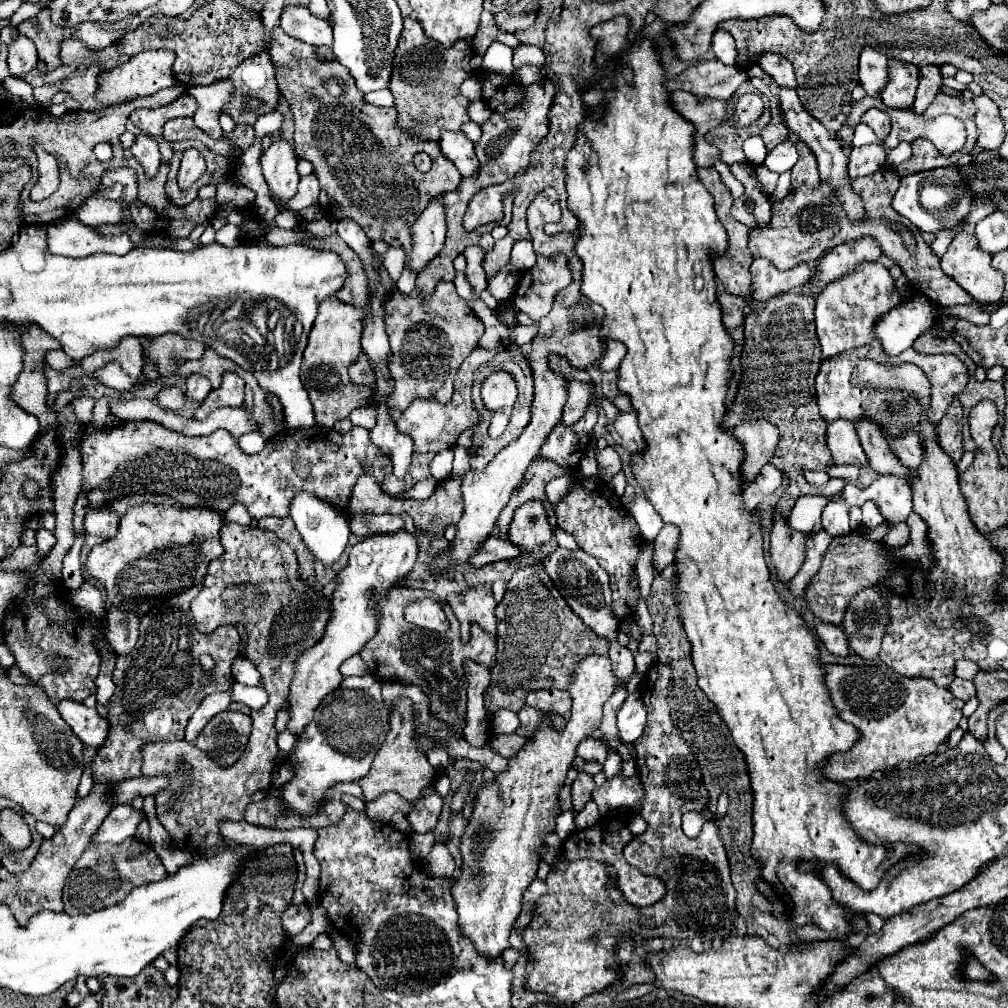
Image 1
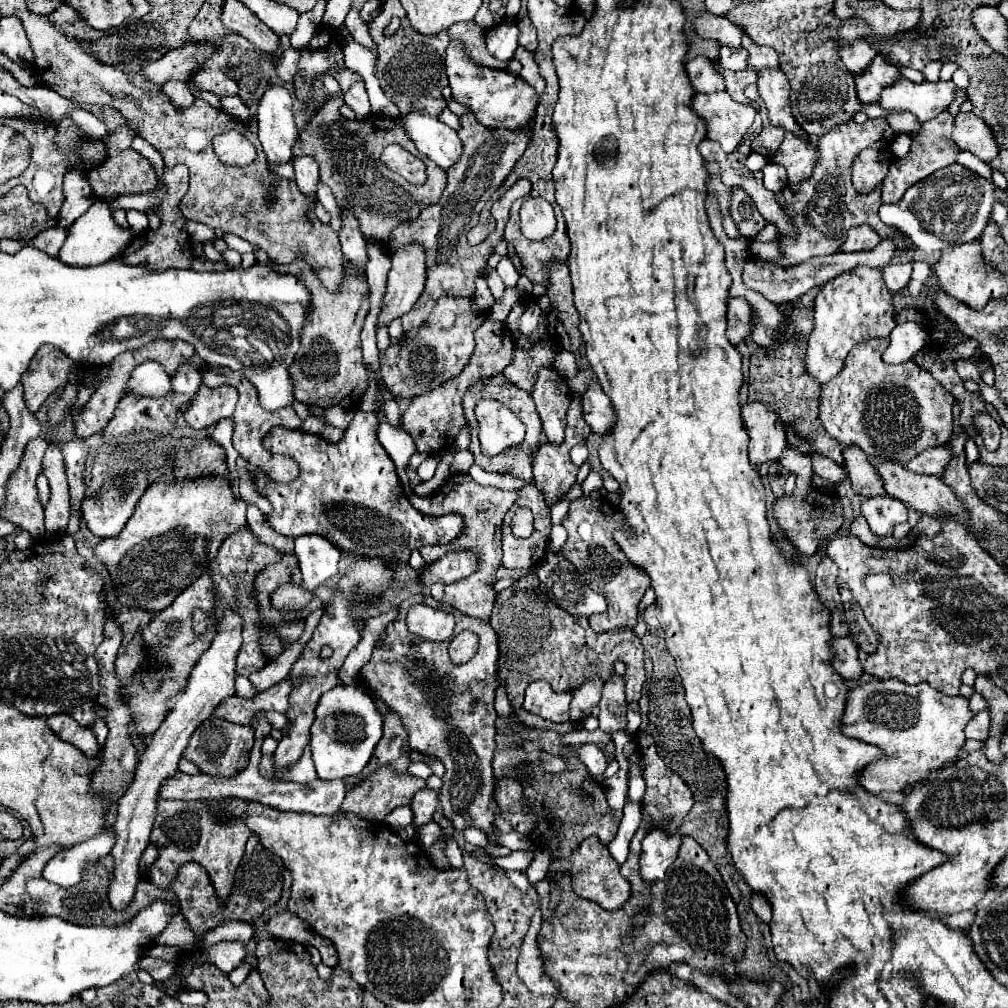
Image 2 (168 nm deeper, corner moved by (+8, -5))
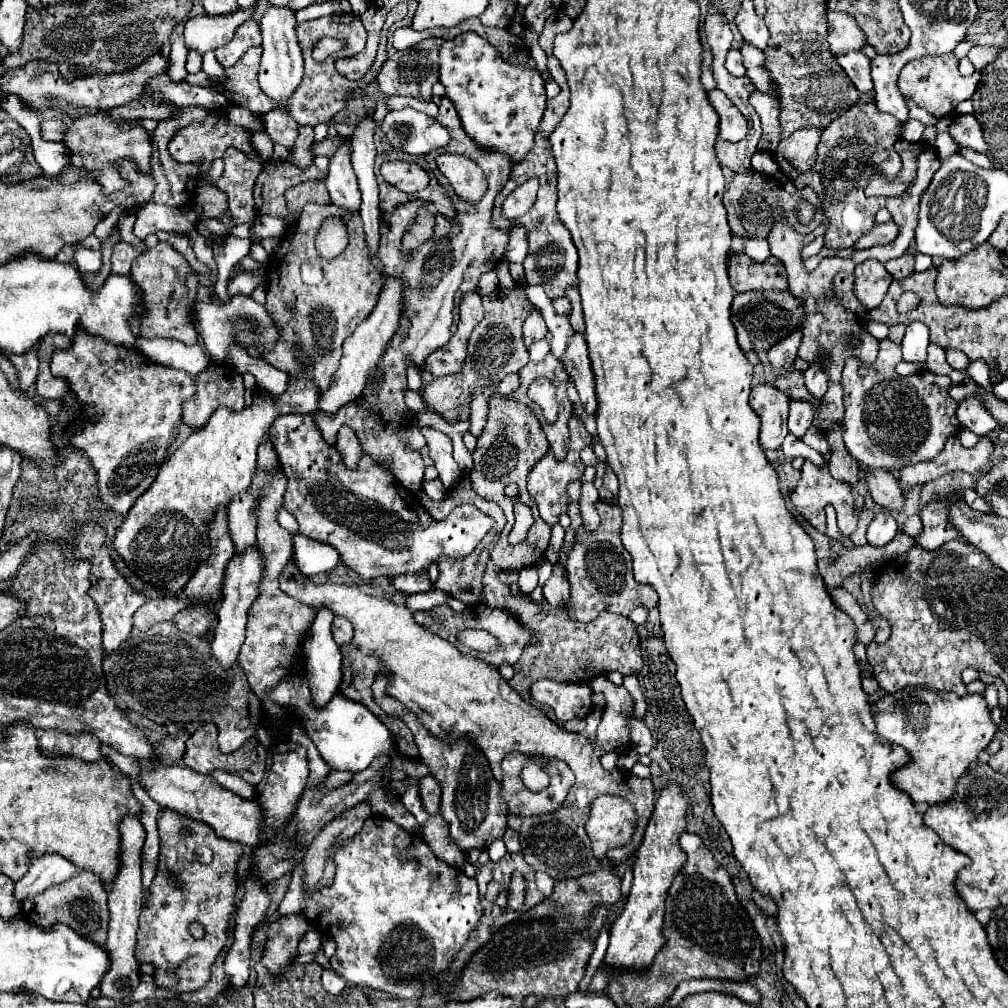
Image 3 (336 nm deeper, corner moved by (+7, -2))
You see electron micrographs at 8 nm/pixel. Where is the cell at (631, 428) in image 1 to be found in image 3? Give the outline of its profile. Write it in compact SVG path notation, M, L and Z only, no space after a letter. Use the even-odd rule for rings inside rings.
M575 334L569 344L567 344L567 352L561 358L565 370L569 372L571 380L577 386L579 398L585 406L587 414L595 414L597 410L597 396L595 396L595 376L591 370L591 362L589 362L589 354L587 354L587 344L585 338L581 334Z

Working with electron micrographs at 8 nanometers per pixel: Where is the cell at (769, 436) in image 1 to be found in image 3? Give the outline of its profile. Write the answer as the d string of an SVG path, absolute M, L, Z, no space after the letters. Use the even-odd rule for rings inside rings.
M759 384L751 390L749 404L761 418L761 432L759 432L761 448L777 450L789 432L787 430L789 398L771 384Z

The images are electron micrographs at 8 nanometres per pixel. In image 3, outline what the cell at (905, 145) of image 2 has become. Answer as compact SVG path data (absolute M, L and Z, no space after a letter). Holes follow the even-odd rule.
M907 120L907 124L901 130L901 138L907 142L919 142L921 134L925 130L925 124L919 120Z

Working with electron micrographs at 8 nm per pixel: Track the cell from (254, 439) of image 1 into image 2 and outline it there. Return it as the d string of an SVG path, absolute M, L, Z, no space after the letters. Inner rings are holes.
M238 457L236 471L238 471L238 479L240 479L240 489L238 489L240 497L242 497L246 503L254 503L256 507L260 507L260 511L262 511L266 517L270 517L270 515L272 515L272 505L270 505L270 501L268 501L266 497L262 497L260 493L256 493L254 481L252 481L252 477L250 477L250 473L248 473L248 463L246 463L242 457Z

